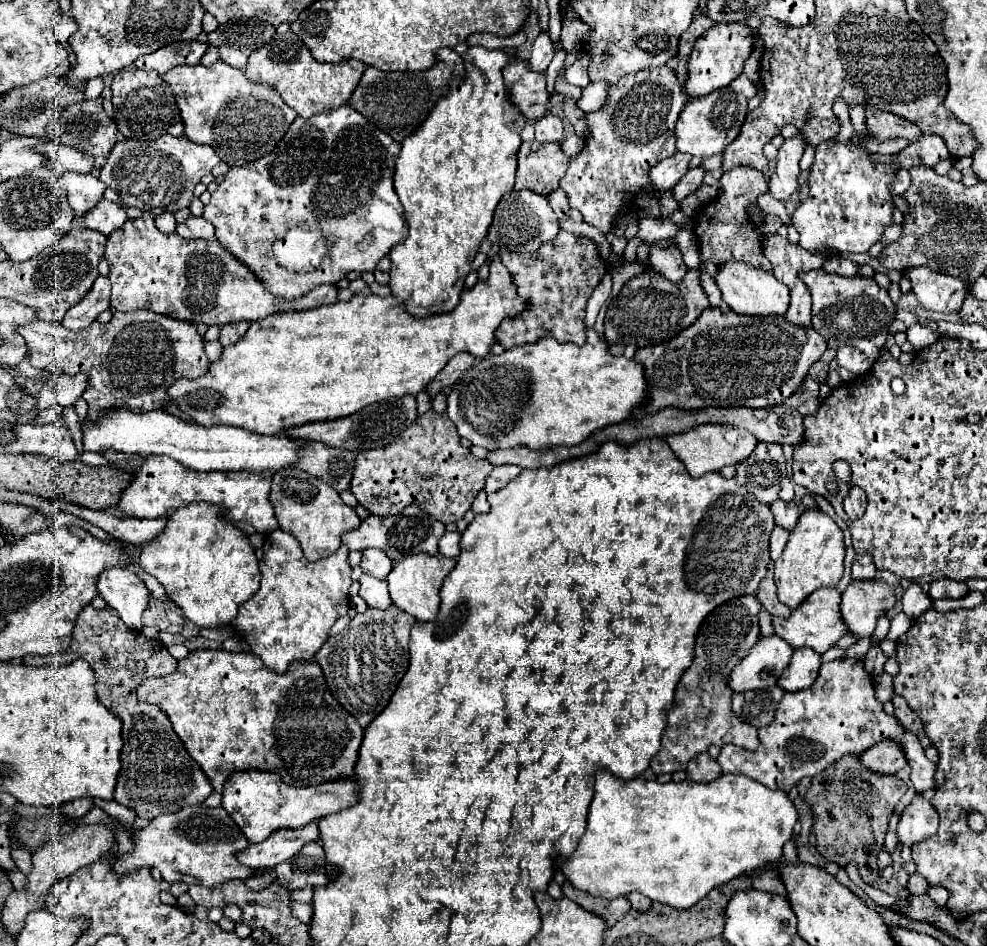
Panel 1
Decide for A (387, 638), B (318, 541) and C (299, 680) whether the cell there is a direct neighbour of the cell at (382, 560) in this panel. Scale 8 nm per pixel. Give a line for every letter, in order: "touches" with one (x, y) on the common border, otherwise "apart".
A: apart
B: apart
C: apart

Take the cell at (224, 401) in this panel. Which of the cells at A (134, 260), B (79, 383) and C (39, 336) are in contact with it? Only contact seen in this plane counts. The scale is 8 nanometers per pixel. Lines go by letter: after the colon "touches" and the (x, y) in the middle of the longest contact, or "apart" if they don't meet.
A: touches (293, 310)
B: apart
C: touches (185, 377)

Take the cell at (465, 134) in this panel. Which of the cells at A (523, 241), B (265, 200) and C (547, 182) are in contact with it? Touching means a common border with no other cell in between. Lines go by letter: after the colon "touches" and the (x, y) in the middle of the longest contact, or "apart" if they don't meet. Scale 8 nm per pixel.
A: touches (494, 211)
B: touches (399, 201)
C: touches (516, 165)

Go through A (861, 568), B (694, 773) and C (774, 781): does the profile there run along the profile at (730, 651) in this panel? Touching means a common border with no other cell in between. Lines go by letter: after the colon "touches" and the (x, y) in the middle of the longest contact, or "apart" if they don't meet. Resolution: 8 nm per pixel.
A: apart
B: touches (692, 759)
C: touches (744, 750)

